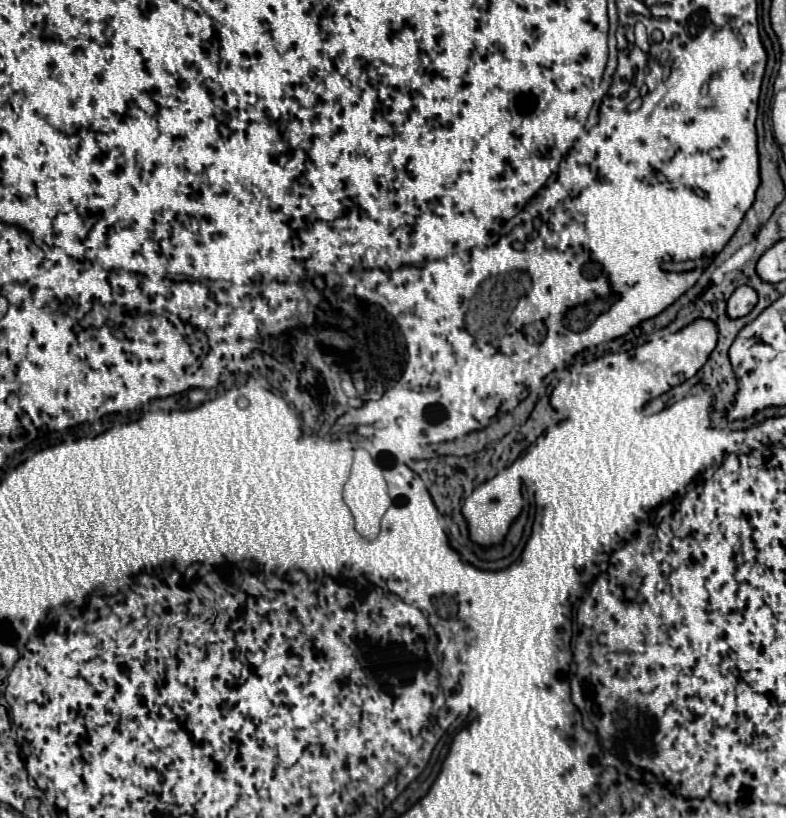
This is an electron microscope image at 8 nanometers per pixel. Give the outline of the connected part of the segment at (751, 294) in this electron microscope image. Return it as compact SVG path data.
M738 286L728 300L728 316L730 318L746 316L756 302L758 302L758 294L752 286Z

